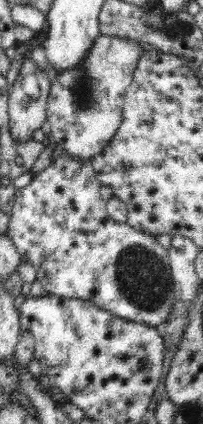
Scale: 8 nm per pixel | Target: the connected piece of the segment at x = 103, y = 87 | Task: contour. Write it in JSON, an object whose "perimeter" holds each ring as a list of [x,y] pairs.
{"perimeter":[[[98,34],[85,58],[66,71],[60,71],[52,81],[47,121],[51,125],[51,135],[70,156],[88,161],[116,134],[122,121],[124,95],[144,52],[142,43],[142,40]]]}

